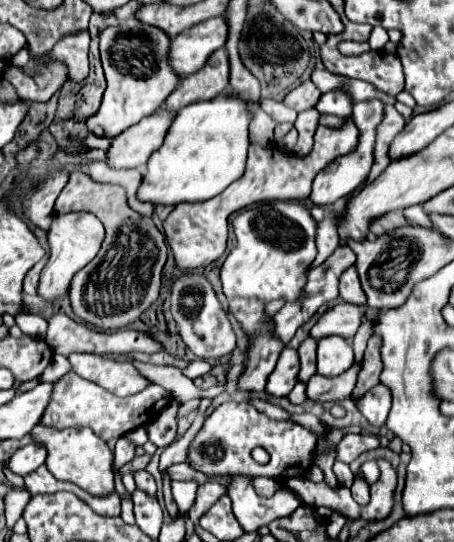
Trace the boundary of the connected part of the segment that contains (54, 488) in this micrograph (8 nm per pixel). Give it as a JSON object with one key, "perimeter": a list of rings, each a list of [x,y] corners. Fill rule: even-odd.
{"perimeter":[[[41,465],[41,467],[35,469],[33,473],[25,475],[23,479],[25,479],[25,489],[27,489],[31,495],[33,495],[33,493],[57,493],[57,491],[69,491],[69,487],[71,487],[71,493],[75,493],[77,497],[85,495],[85,491],[79,489],[79,487],[75,487],[73,483],[57,481],[57,479],[49,473],[49,469],[47,469],[45,465]]]}

